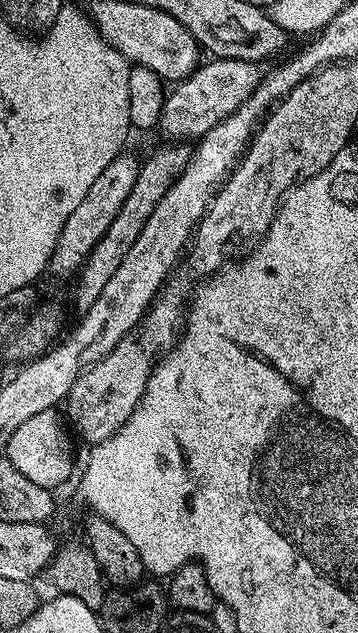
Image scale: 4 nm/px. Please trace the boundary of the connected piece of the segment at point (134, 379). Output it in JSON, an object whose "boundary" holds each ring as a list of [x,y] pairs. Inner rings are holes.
{"boundary":[[[171,283],[156,296],[135,334],[121,340],[113,351],[106,353],[104,359],[99,359],[93,367],[86,368],[78,381],[74,381],[66,400],[66,419],[71,430],[77,436],[80,434],[88,445],[106,441],[118,429],[122,429],[122,425],[126,425],[130,413],[134,413],[140,403],[158,356],[171,351],[180,338],[186,322],[186,291],[184,295],[178,284]]]}

